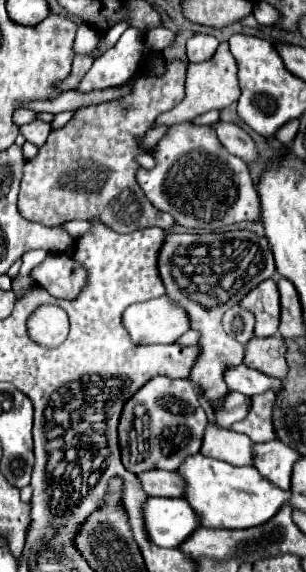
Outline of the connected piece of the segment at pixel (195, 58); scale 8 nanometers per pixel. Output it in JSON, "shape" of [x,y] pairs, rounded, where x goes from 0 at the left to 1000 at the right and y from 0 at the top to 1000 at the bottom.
{"shape":[[[644,58],[611,72],[611,103],[624,110],[650,110],[650,107],[676,107],[696,100],[703,86],[709,86],[716,72],[696,61],[663,61]]]}

